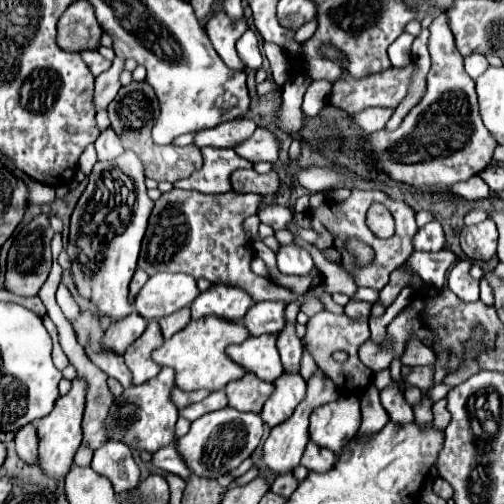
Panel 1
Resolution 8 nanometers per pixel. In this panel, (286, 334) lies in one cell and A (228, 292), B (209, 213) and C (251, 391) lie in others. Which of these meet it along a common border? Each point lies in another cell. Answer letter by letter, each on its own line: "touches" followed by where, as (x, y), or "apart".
A: apart
B: touches (293, 302)
C: apart

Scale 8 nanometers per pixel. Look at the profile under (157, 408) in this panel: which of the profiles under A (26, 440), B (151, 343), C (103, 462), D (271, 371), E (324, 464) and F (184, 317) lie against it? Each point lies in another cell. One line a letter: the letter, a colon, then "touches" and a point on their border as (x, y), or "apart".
A: apart
B: touches (148, 379)
C: touches (124, 444)
D: apart
E: apart
F: apart

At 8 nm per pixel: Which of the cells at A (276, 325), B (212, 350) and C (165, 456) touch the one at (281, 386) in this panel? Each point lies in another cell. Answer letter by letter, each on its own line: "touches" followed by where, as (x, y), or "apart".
A: apart
B: apart
C: apart

